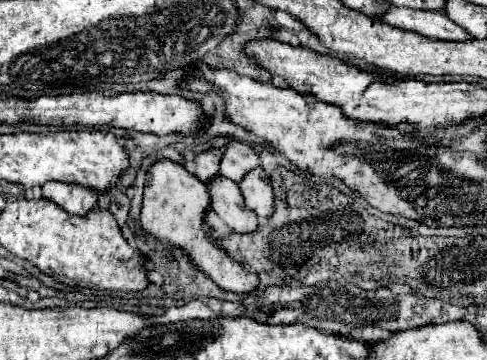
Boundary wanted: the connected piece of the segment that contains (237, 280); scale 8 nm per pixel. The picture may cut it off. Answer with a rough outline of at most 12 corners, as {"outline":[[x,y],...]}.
{"outline":[[181,164],[149,168],[139,222],[221,290],[257,274],[203,232],[207,186]]}

